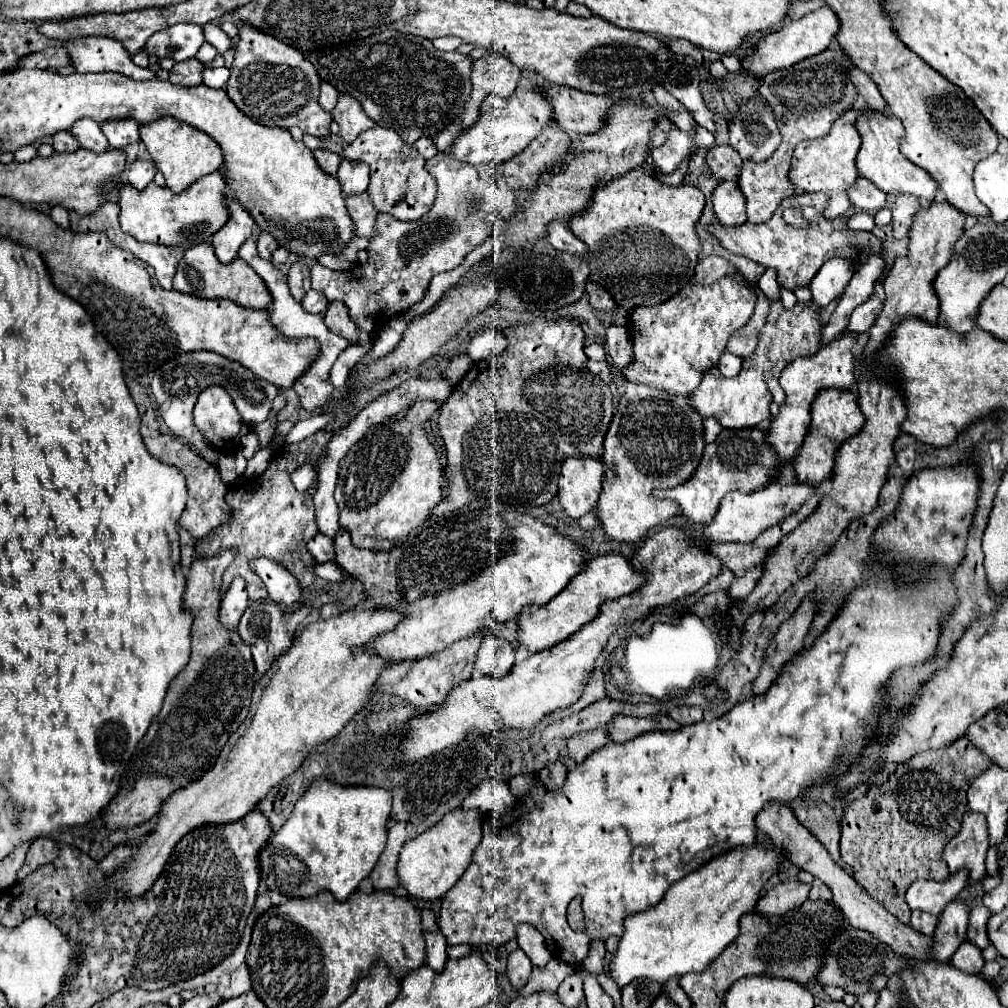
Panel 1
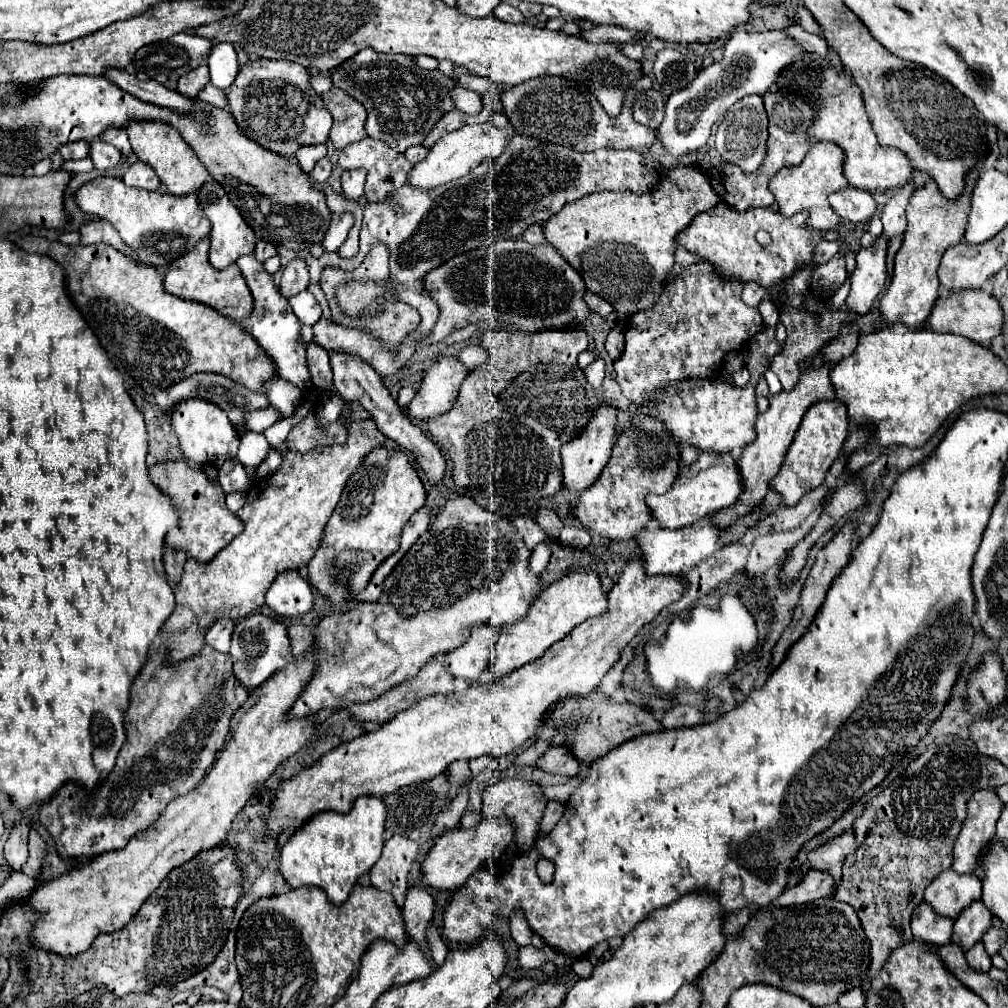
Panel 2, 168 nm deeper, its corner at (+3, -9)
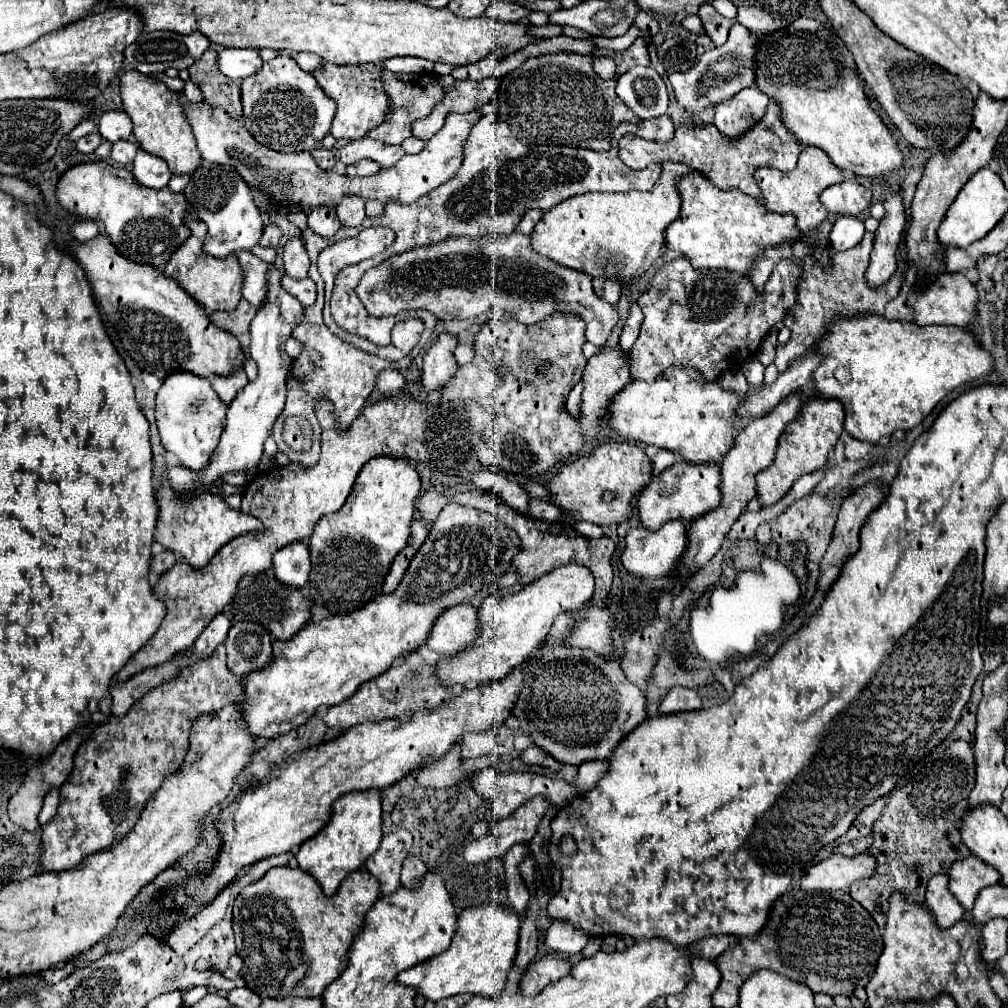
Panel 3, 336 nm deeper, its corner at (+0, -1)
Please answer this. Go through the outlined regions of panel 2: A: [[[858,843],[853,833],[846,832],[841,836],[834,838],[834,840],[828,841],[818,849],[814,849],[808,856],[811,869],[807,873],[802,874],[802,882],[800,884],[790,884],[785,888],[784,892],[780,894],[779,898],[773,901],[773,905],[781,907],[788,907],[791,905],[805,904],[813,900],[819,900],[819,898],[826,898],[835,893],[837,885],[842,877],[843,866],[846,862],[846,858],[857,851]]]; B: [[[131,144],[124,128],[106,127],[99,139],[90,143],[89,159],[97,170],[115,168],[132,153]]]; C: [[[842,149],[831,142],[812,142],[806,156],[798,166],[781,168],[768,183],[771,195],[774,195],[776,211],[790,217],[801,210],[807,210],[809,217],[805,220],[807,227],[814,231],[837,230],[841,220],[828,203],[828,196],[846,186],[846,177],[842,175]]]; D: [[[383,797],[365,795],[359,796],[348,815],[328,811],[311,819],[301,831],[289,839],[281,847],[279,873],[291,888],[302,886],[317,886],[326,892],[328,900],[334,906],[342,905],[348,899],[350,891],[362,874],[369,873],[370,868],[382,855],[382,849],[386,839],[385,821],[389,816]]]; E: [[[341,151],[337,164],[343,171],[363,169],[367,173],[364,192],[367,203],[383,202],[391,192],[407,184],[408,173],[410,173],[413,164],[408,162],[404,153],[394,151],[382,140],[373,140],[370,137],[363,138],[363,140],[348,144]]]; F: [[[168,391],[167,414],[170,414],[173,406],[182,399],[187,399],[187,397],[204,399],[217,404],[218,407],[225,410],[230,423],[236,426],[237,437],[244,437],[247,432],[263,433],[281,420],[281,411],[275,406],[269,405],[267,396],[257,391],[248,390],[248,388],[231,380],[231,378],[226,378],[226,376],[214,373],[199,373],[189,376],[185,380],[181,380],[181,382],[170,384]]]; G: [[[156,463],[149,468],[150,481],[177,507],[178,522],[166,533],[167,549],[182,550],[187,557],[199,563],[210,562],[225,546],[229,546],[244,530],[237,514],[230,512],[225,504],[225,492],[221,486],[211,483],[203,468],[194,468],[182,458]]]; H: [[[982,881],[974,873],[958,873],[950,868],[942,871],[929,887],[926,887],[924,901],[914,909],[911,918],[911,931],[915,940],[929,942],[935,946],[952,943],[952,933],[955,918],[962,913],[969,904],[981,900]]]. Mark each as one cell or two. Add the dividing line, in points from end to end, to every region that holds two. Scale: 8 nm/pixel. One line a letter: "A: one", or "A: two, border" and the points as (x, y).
A: two, border (811, 867), (826, 871), (837, 884)
B: two, border (99, 139), (111, 143), (124, 157)
C: one
D: one
E: one
F: two, border (269, 405), (251, 409), (236, 426)
G: one
H: two, border (924, 901), (936, 911), (954, 918)

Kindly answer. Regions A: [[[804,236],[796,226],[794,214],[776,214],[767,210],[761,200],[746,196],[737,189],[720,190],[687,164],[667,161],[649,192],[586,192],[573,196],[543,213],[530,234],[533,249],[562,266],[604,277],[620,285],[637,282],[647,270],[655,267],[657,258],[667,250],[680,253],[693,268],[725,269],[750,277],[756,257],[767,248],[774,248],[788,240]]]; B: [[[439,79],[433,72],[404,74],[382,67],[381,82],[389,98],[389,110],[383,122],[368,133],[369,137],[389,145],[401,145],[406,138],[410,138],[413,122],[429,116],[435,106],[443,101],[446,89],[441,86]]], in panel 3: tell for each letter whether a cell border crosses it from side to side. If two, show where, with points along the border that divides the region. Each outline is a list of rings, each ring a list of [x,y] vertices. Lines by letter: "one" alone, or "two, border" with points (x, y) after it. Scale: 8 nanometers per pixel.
A: two, border (698, 173), (685, 175), (676, 184), (681, 199), (680, 214), (664, 230), (667, 249)
B: one

